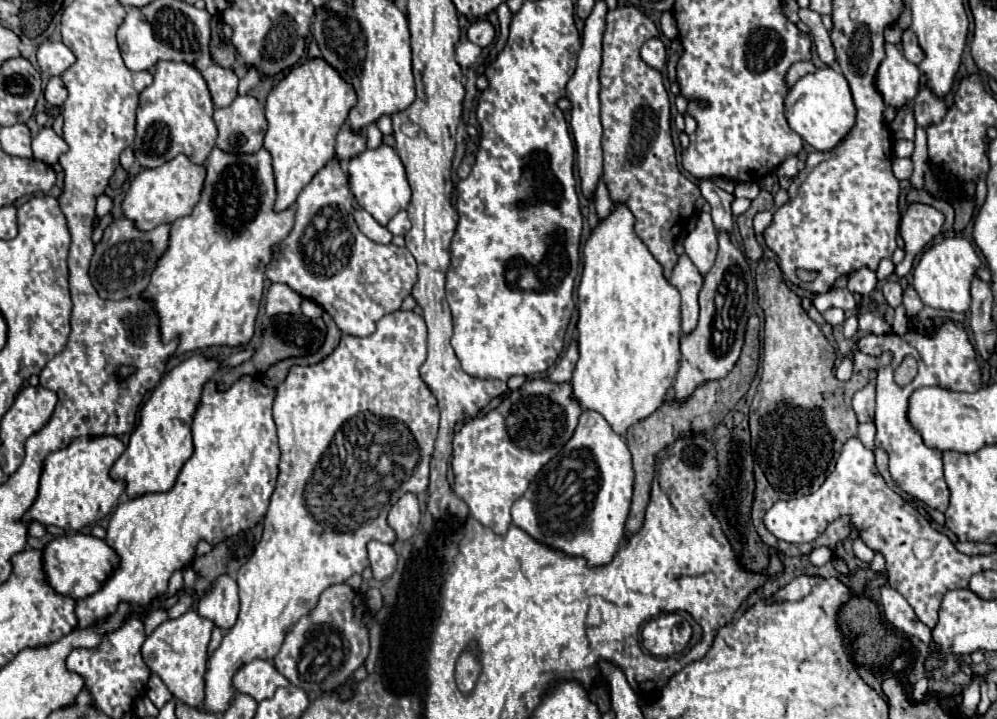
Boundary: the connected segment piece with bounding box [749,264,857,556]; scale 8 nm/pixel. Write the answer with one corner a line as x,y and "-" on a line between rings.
758,264
755,272
755,286
759,306
765,314
765,330
763,330
763,372
761,372
761,382
759,382
757,394
755,394
751,410
749,410
751,438
757,444
755,446
755,468
753,468
755,492
753,492
753,504
751,504
751,518
753,518
753,526
757,528
757,534
761,536
761,540
767,546
779,550
781,554
787,554
787,556
807,554
807,552
811,552
811,548
819,548
819,546
827,546
835,552
837,544
849,537
849,532
851,532
851,522
849,522
848,516
838,518
829,524
815,542
809,542
809,544
789,544
783,540
775,540
775,536
763,526
763,514
777,500
789,500
789,498
797,498
797,496
817,490
825,482
825,476
833,470
843,444
851,436
857,436
855,412
853,412
851,404
845,402
845,390
843,390
845,382
841,382
833,376
833,364
835,364
833,346
823,336
821,328
807,316
807,312
801,306
801,298
795,292
791,292
785,284
777,284
779,280
781,280
779,268
759,268

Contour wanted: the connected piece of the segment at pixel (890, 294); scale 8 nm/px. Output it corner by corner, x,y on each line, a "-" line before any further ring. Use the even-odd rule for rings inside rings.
889,280
883,284
883,296
891,308
897,308
903,300
903,288
897,280

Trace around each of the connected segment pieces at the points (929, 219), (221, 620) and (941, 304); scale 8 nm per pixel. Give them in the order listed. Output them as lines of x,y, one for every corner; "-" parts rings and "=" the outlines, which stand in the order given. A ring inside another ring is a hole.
917,202
907,208
899,226
899,234
905,240
905,260
895,266
897,278
909,274
909,270
913,268
915,254
931,244
931,240
939,234
941,226
943,226
943,214
939,210
=
221,574
211,590
207,590
203,594
203,598
197,604
197,612
203,618
209,618
215,626
221,626
223,630
229,630
235,620
237,620
237,612
239,612
239,594
237,594
237,582
227,576
=
961,236
945,238
943,242
933,244
929,250
925,250
925,254
921,256
921,260
913,272
913,288
917,290
917,294
925,306
965,314
971,304
969,284
979,266
981,266
981,260
969,240
965,240

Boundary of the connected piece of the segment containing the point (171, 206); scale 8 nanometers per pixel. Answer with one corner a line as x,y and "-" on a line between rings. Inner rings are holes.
179,154
171,162
165,162
159,168
141,170
139,176
131,182
131,188
121,202
123,218
133,220
137,230
149,232
161,224
169,224
177,218
189,216
189,212
193,210
193,206
199,200
203,180
205,180
205,168
193,164
183,154

